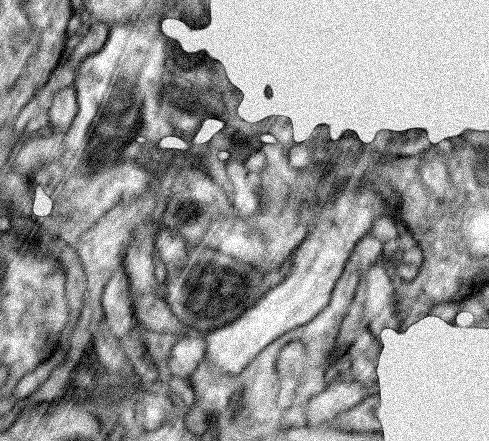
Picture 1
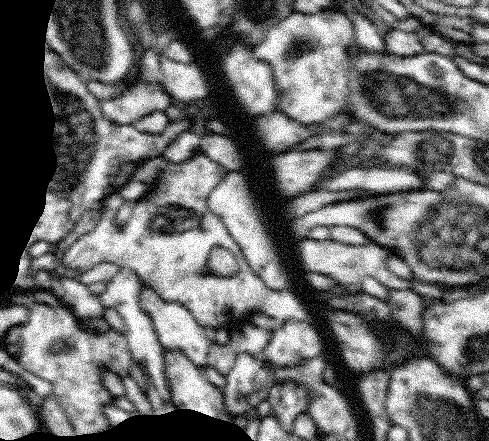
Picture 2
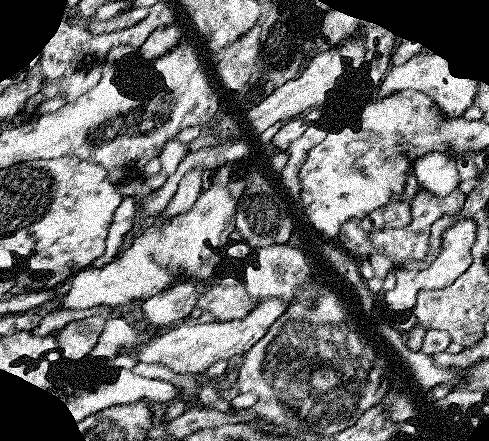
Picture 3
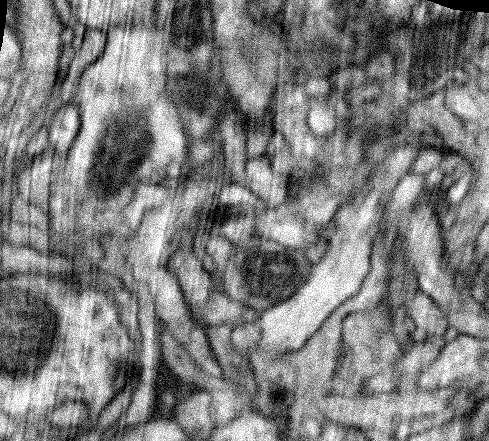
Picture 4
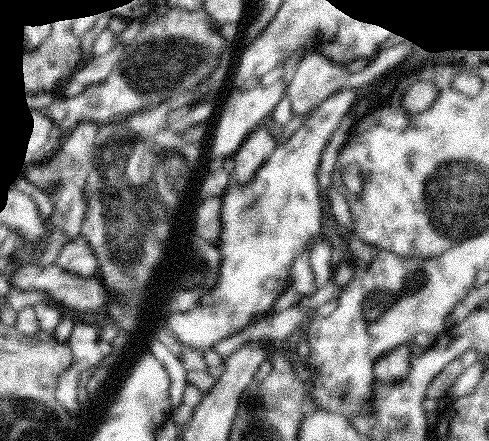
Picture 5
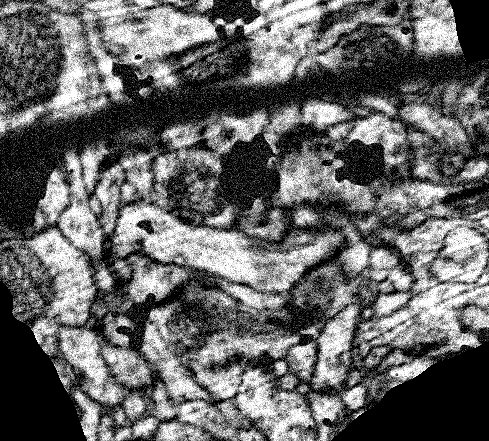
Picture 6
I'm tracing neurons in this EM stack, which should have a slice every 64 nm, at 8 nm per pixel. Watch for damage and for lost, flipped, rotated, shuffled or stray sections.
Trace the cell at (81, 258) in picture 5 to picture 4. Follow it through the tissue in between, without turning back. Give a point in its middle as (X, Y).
(422, 310)

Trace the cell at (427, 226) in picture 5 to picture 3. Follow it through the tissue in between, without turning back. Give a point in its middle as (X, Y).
(37, 218)

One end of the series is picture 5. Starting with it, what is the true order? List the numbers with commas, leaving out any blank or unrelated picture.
5, 3, 6, 4, 1, 2

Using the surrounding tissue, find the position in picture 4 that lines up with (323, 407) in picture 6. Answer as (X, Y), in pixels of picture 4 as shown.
(481, 327)

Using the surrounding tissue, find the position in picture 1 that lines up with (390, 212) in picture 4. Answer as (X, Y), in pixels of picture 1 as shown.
(353, 260)

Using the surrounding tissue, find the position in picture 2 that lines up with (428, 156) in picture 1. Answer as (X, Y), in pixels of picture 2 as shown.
(386, 418)

